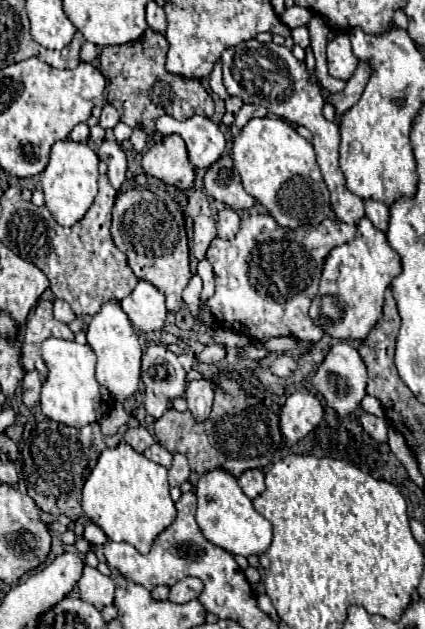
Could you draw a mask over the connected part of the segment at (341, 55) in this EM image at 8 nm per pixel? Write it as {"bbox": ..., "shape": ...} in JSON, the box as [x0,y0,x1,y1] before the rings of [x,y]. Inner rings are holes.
{"bbox":[328,34,358,80],"shape":[[[348,34],[334,36],[328,42],[328,72],[330,72],[330,76],[340,78],[340,80],[350,80],[356,66],[358,66],[358,58],[352,52]]]}

